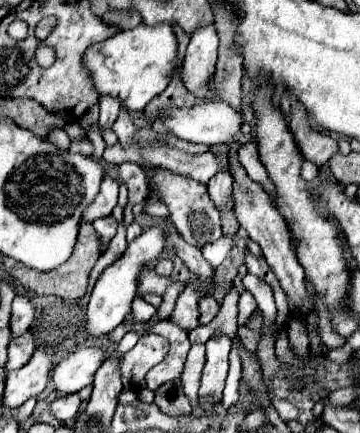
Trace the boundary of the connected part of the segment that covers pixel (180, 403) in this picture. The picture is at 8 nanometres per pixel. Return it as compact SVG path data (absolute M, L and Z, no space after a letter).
M173 380L169 384L161 384L161 388L155 390L155 402L163 412L167 412L171 416L185 414L185 412L191 410L189 398L185 396L183 386L181 386L181 380Z

